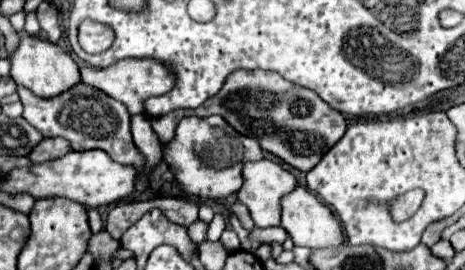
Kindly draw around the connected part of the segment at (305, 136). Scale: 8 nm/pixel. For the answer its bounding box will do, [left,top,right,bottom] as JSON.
[152,70,346,172]

